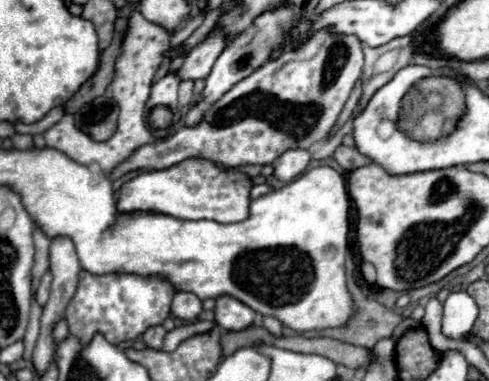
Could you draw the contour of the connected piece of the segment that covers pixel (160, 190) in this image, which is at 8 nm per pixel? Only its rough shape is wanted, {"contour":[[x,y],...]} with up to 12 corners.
{"contour":[[208,159],[138,175],[120,211],[220,223],[248,217],[252,183]]}

